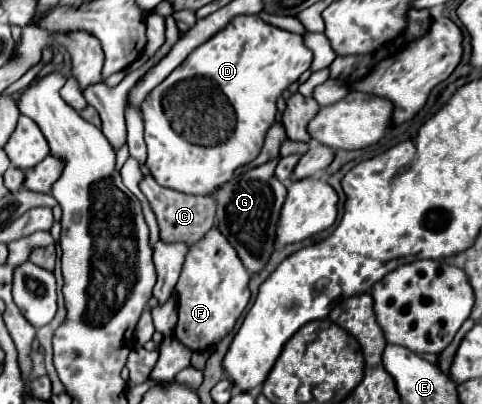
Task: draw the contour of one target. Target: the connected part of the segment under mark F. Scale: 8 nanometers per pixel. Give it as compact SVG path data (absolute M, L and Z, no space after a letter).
M218 228L206 232L202 240L198 240L186 252L186 262L182 266L180 280L176 284L178 290L178 324L174 328L176 338L188 346L190 350L206 350L220 342L236 324L242 310L250 300L248 290L250 274L242 266L236 250L226 242L226 236L220 234Z

